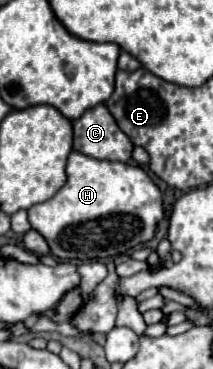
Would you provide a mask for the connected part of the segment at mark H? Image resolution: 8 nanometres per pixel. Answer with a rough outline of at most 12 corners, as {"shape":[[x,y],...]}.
{"shape":[[72,151],[28,209],[62,261],[154,239],[162,191],[140,165]]}

